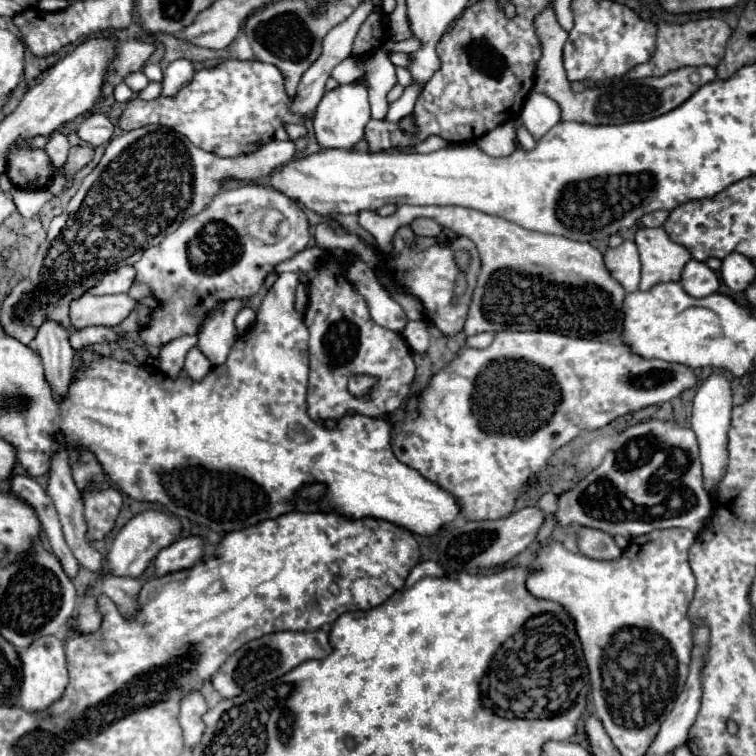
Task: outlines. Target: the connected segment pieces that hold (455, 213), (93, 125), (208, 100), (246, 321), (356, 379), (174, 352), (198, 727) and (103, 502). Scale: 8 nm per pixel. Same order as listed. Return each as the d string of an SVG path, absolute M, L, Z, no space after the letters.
M406 205L390 217L360 213L360 225L376 239L382 253L392 253L392 237L398 227L418 217L436 219L444 229L472 239L482 259L482 271L474 289L464 333L482 331L552 331L568 337L618 343L622 337L622 303L626 291L604 267L602 253L590 243L558 235L528 231L502 217L492 217L466 207L418 207Z
M100 111L90 113L90 115L82 121L82 125L80 125L80 129L78 129L80 139L86 141L86 143L90 143L90 145L94 145L94 147L108 143L110 137L112 137L112 133L114 133L114 125L112 125L110 119L108 119L104 113L100 113Z
M228 59L216 67L200 69L174 97L158 97L154 101L142 101L138 97L130 99L120 117L120 129L130 131L148 123L166 125L186 135L204 151L236 157L268 143L268 139L274 137L274 131L284 123L304 123L298 115L288 111L290 101L292 99L284 91L284 77L274 65L256 59Z
M246 305L246 307L242 307L242 309L238 311L238 315L236 315L236 329L238 329L240 333L244 333L244 331L248 331L248 327L252 327L254 321L256 321L256 311L254 311L250 305Z
M354 375L348 383L348 389L354 397L366 397L370 393L370 389L376 385L376 377L370 375Z
M180 337L180 339L172 339L172 343L166 343L160 349L160 371L164 375L172 375L172 379L176 379L176 375L182 373L184 367L184 359L186 353L196 345L196 337Z
M190 691L182 703L180 703L180 725L184 729L184 741L186 747L198 745L202 733L204 733L204 721L202 715L208 711L208 705L200 691Z
M116 489L100 493L84 493L84 521L88 525L88 541L102 541L116 527L122 509L122 495Z

